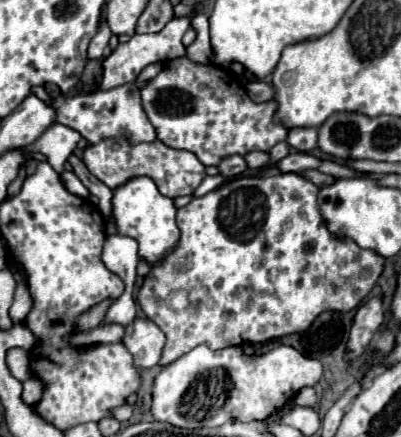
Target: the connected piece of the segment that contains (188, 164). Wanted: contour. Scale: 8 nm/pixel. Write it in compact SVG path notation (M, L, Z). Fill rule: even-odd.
M101 140L99 144L91 144L83 152L83 162L87 170L97 176L101 182L105 182L111 190L119 184L125 184L129 178L135 176L149 176L155 180L159 192L167 198L177 198L185 194L193 194L193 190L201 184L205 178L205 166L199 162L199 158L193 152L187 150L175 150L165 146L163 142L155 140L151 144L127 144L127 140Z

